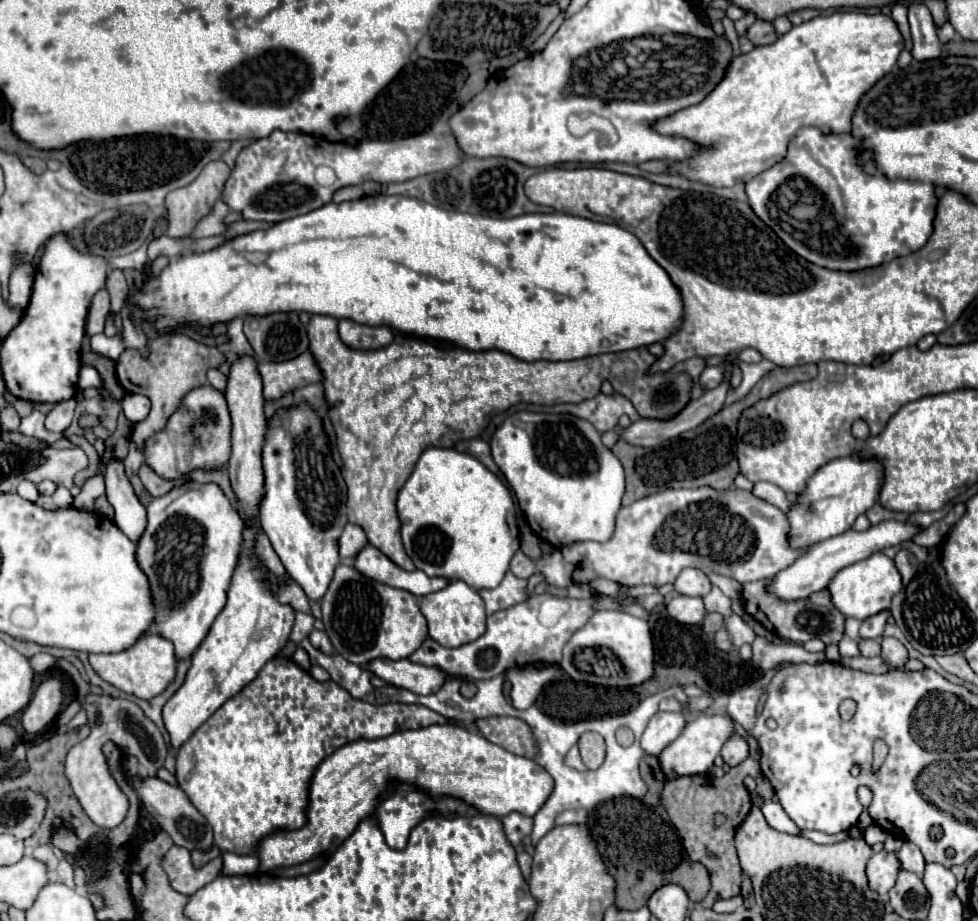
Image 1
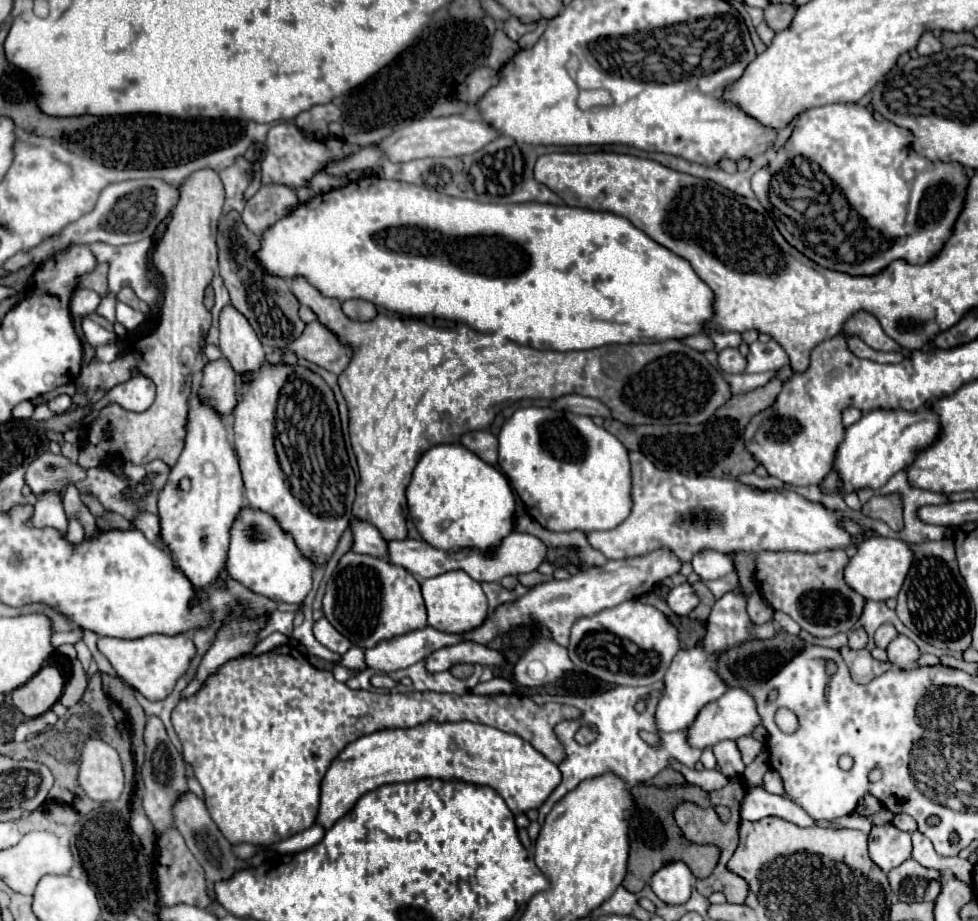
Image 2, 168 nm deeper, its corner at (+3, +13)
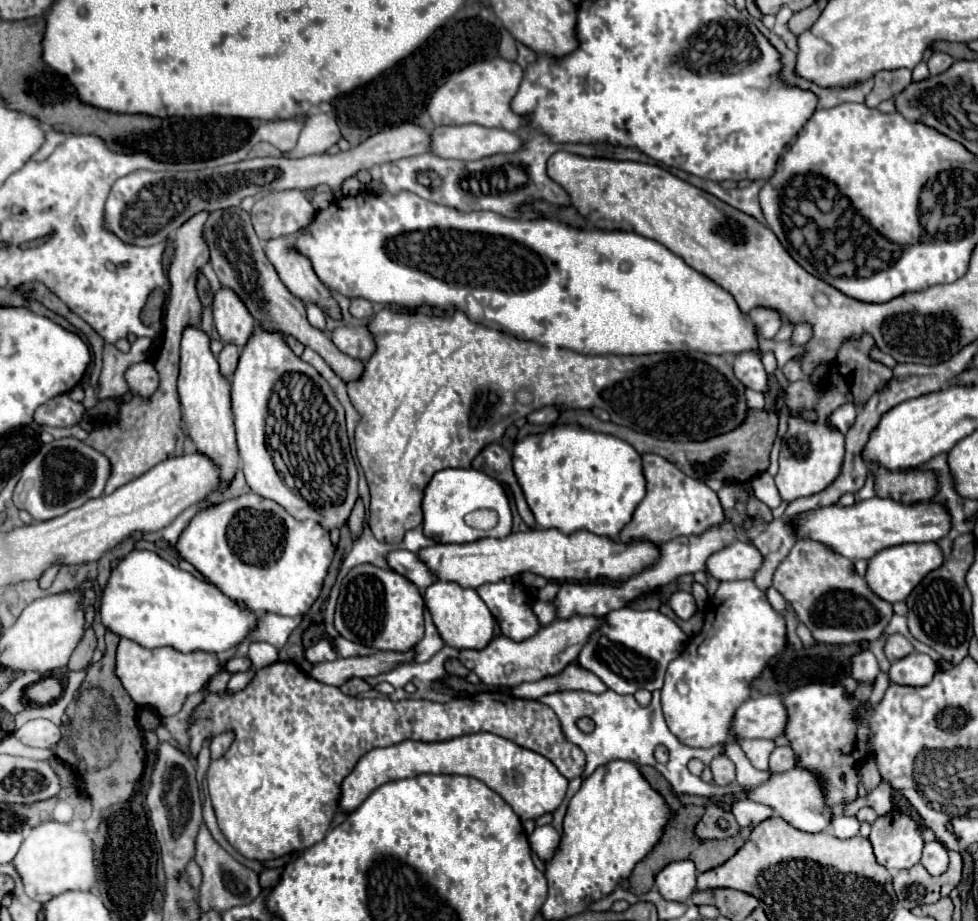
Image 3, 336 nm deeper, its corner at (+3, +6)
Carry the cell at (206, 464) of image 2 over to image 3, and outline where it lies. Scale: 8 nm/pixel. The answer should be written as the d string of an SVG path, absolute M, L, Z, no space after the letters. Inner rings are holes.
M188 327L184 331L182 351L180 351L178 395L182 401L184 427L188 431L190 441L194 443L198 453L204 453L204 457L212 457L212 461L220 465L220 485L216 487L216 491L230 487L240 465L234 421L230 411L230 381L220 375L218 361L210 351L210 339L202 329Z

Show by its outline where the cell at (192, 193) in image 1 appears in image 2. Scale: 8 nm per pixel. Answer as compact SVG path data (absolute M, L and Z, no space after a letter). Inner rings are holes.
M198 170L180 186L180 202L172 210L172 220L164 238L158 242L152 254L152 266L164 276L166 292L160 308L160 324L150 336L136 342L132 350L112 362L112 374L118 368L134 368L156 382L156 400L146 412L130 412L118 404L108 404L90 420L84 442L80 446L78 462L86 468L104 466L108 456L118 456L130 464L148 464L156 458L170 468L178 462L184 446L186 426L186 400L192 392L194 374L198 374L208 358L202 348L206 332L212 324L212 316L202 304L204 288L210 284L214 270L218 268L216 230L224 206L224 186L220 176L212 170Z

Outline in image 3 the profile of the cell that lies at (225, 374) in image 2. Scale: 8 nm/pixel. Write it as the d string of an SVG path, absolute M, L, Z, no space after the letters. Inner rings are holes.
M224 345L224 349L218 355L220 373L224 373L224 377L232 377L232 373L236 371L238 359L240 359L240 349L236 345Z

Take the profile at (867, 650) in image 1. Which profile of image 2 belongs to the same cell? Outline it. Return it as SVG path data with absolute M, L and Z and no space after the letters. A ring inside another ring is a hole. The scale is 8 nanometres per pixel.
M882 624L882 626L876 630L876 634L874 634L874 642L876 642L878 648L884 648L884 650L886 650L886 646L888 646L896 636L898 636L898 632L896 632L896 628L894 628L892 624Z

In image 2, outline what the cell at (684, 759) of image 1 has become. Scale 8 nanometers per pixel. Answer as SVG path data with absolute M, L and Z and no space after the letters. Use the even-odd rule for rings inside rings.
M730 688L722 698L714 700L702 708L702 712L694 720L694 724L688 728L688 742L692 742L692 746L706 748L706 746L714 746L716 742L722 742L722 740L736 740L740 736L748 736L760 724L762 724L762 718L758 714L752 694L748 694L742 688Z

